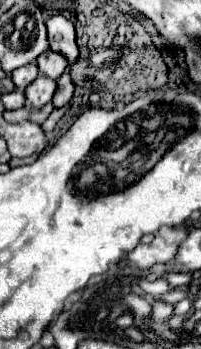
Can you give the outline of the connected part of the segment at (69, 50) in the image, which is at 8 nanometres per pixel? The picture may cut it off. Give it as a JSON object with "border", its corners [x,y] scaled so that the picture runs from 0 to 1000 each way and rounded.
{"border":[[[249,46],[229,63],[239,80],[239,115],[249,115],[249,143],[299,149],[338,183],[358,189],[388,172],[388,126],[378,126],[378,92],[368,69],[318,52],[318,46]]]}

